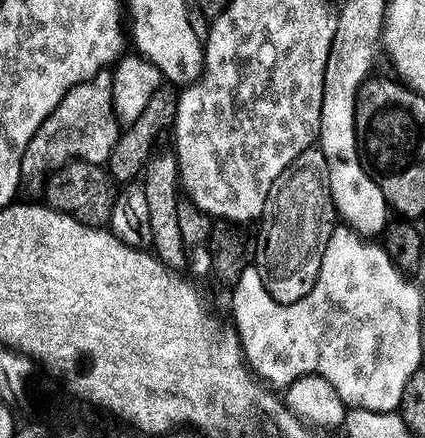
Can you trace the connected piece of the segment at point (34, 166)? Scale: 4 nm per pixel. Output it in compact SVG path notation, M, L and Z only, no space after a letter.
M107 70L70 91L46 119L44 126L40 126L40 130L30 139L22 159L23 185L41 193L46 181L55 172L59 172L66 164L73 164L75 160L82 160L86 164L109 165L119 137L120 121L114 115L114 74Z

